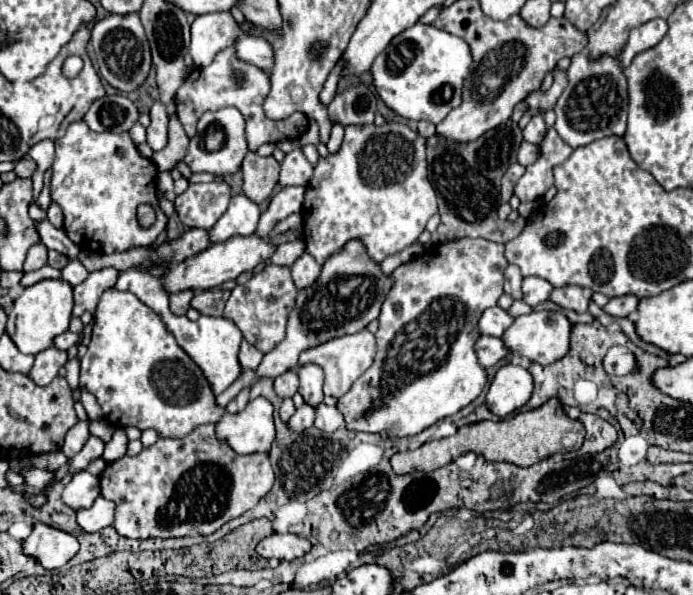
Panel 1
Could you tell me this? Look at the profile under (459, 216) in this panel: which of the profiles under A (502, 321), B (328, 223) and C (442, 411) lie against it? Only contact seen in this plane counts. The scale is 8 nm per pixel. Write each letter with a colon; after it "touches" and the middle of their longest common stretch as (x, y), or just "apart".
A: apart
B: touches (428, 178)
C: touches (471, 237)

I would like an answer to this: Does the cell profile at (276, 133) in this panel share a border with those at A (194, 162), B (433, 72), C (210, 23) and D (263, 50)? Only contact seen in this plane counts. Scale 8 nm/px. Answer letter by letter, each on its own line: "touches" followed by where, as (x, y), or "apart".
A: touches (221, 108)
B: apart
C: touches (216, 55)
D: touches (247, 60)

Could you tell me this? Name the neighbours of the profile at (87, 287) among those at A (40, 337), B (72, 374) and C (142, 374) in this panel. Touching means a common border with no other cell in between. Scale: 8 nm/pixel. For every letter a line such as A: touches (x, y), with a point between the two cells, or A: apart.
A: touches (73, 301)
B: apart
C: touches (100, 297)

